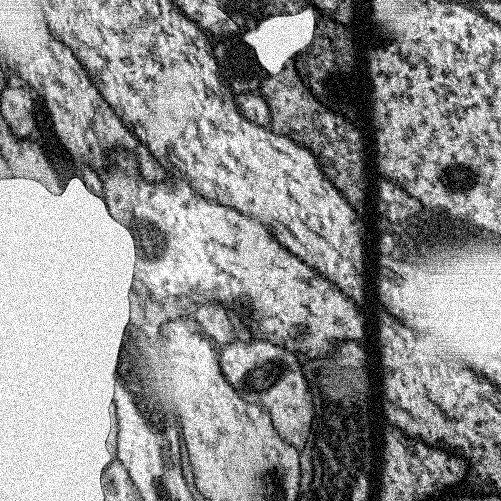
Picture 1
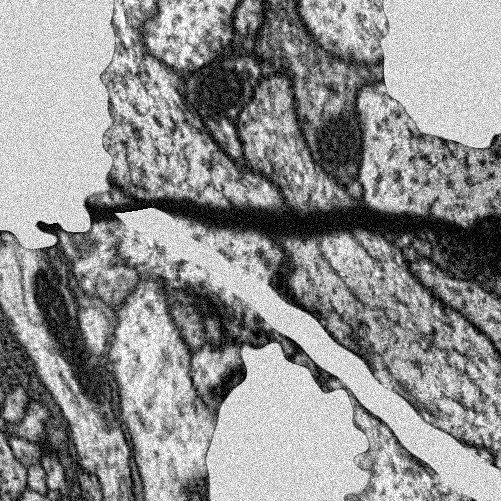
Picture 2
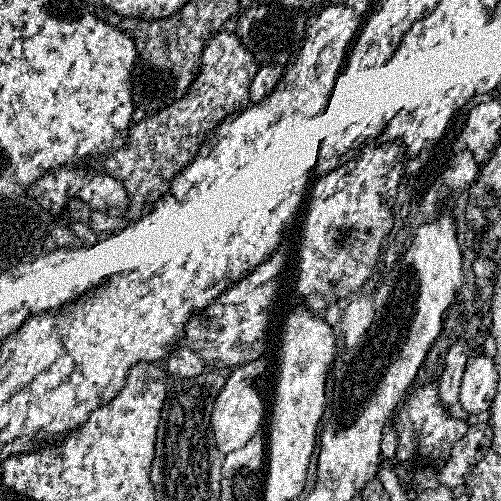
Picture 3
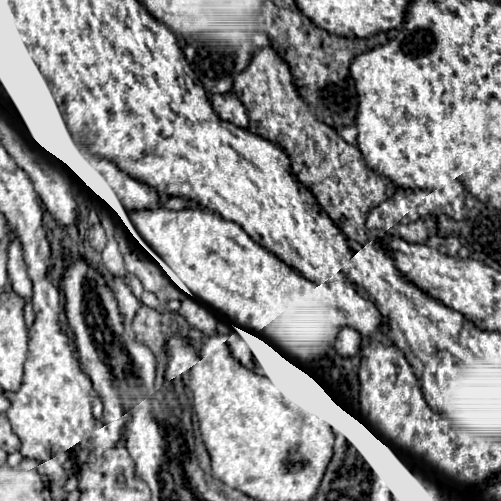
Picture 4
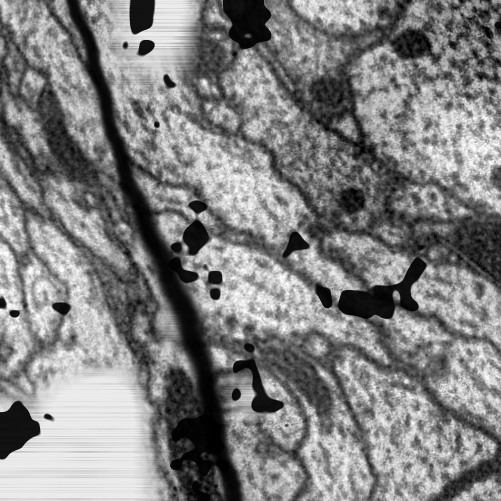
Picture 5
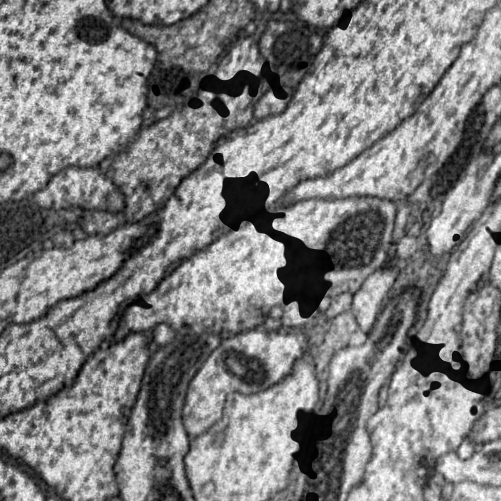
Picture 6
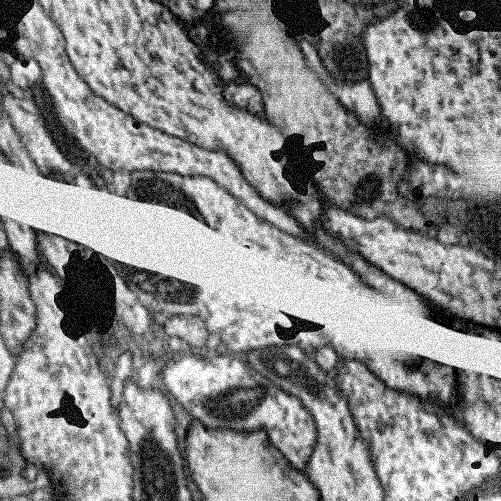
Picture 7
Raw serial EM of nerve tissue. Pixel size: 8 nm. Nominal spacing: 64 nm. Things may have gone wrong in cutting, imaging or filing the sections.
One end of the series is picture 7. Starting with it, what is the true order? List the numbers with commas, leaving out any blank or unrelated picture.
7, 5, 6, 4, 1, 3, 2

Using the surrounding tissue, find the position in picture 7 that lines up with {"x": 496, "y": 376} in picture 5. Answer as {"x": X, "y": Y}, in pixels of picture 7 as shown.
{"x": 497, "y": 392}

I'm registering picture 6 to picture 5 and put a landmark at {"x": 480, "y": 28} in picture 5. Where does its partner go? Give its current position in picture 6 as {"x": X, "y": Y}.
{"x": 28, "y": 14}

